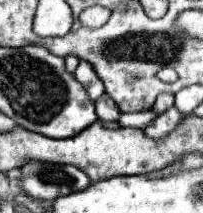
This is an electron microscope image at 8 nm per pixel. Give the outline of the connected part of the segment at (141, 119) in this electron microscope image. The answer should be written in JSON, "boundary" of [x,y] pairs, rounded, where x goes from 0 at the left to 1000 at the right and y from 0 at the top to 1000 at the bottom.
{"boundary":[[[754,512],[685,521],[685,531],[596,531],[576,577],[596,596],[685,596],[685,606],[714,606],[764,549],[773,549],[773,531]]]}

